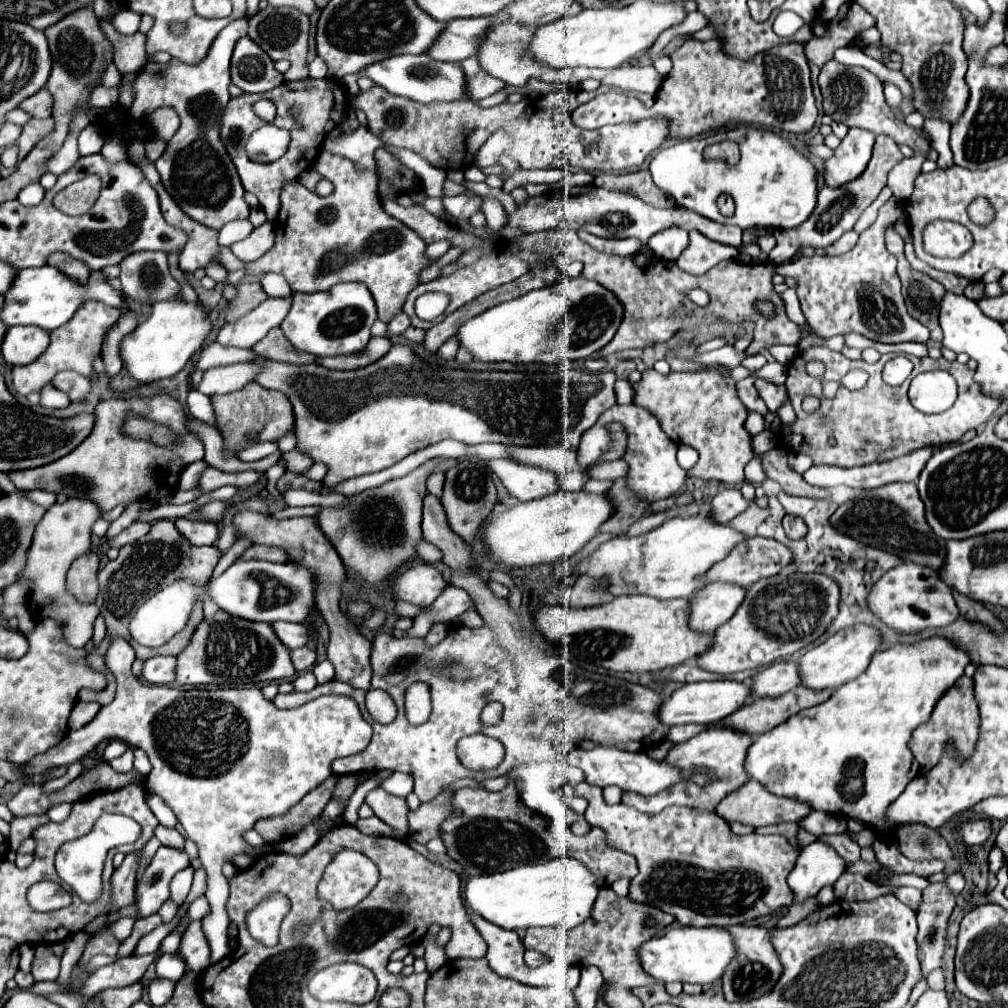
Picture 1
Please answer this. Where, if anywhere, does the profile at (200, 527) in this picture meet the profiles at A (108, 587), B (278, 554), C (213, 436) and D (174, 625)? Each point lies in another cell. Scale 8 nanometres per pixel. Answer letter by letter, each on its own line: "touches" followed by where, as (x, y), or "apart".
A: touches (181, 534)
B: apart
C: apart
D: apart

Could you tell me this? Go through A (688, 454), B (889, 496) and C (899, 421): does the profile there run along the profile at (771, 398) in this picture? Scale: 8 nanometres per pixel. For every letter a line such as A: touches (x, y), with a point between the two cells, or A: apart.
A: apart
B: apart
C: touches (787, 391)

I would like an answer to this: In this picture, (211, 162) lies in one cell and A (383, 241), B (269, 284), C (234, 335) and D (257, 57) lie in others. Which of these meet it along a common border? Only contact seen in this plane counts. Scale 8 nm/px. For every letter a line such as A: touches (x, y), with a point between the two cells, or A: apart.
A: touches (177, 203)
B: apart
C: apart
D: touches (231, 57)

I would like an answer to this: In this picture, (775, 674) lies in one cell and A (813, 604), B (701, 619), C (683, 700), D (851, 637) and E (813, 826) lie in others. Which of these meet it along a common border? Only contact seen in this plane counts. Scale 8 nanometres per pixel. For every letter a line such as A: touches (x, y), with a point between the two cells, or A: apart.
A: touches (775, 660)
B: apart
C: touches (751, 690)
D: touches (799, 671)
E: apart

